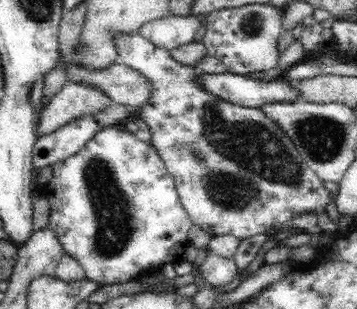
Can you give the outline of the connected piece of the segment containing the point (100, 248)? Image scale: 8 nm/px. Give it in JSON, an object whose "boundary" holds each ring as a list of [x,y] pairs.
{"boundary":[[[106,125],[94,133],[88,141],[76,153],[67,157],[64,161],[58,162],[52,166],[53,176],[47,184],[51,191],[48,197],[51,205],[51,214],[49,217],[49,226],[54,230],[55,236],[62,244],[64,253],[78,261],[78,264],[84,269],[85,279],[97,284],[122,284],[125,282],[137,281],[150,273],[158,273],[166,264],[175,264],[182,259],[184,248],[190,245],[188,241],[188,231],[192,229],[193,221],[189,218],[179,198],[179,193],[175,188],[173,176],[167,170],[160,154],[146,142],[138,140],[135,133],[121,127]]]}

